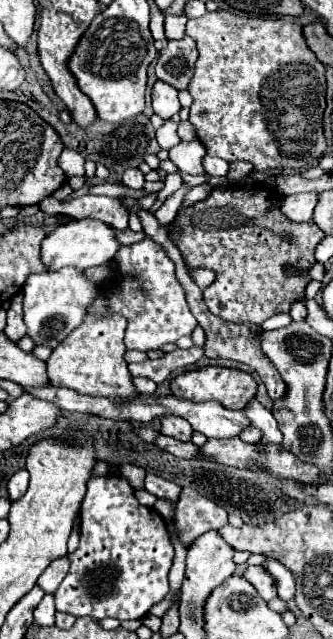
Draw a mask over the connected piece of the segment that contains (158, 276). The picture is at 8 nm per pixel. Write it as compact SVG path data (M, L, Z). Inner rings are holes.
M145 237L139 243L121 247L121 251L117 251L115 267L115 281L111 283L111 287L101 289L93 307L89 307L89 313L123 315L127 319L127 349L159 349L165 343L175 343L179 337L193 333L197 321L193 319L193 313L189 311L185 301L185 291L175 277L175 265L161 245ZM115 287L119 289L115 291Z

